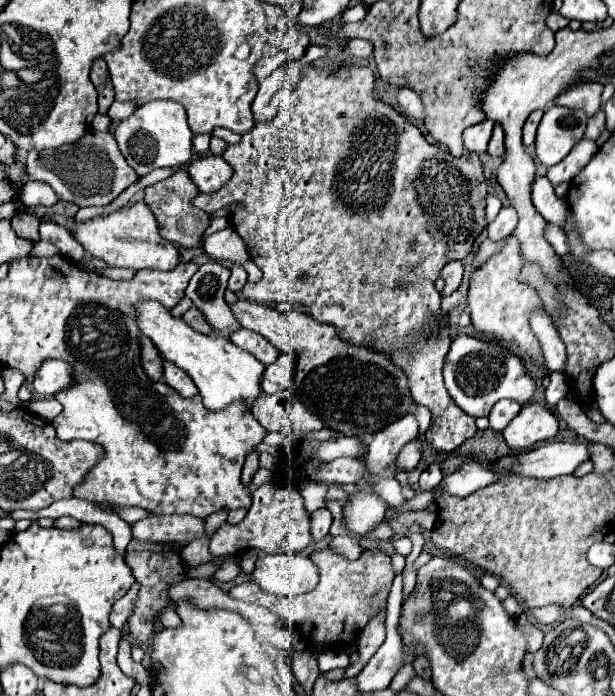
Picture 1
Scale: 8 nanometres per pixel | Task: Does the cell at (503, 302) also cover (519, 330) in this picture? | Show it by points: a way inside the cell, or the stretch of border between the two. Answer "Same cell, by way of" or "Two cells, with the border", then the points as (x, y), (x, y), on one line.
Same cell, by way of (495, 319)

